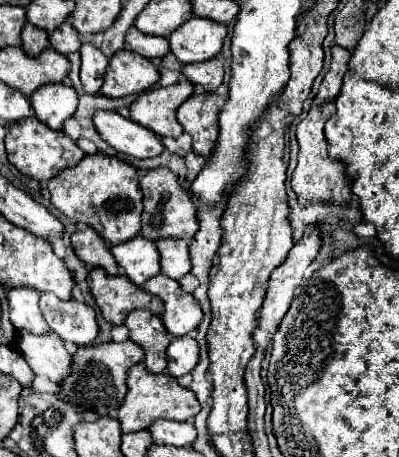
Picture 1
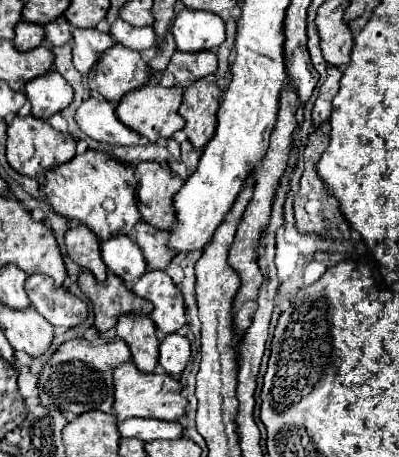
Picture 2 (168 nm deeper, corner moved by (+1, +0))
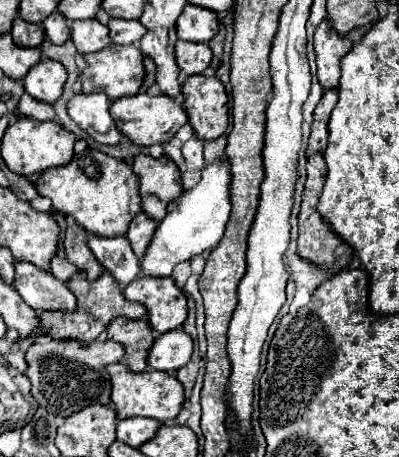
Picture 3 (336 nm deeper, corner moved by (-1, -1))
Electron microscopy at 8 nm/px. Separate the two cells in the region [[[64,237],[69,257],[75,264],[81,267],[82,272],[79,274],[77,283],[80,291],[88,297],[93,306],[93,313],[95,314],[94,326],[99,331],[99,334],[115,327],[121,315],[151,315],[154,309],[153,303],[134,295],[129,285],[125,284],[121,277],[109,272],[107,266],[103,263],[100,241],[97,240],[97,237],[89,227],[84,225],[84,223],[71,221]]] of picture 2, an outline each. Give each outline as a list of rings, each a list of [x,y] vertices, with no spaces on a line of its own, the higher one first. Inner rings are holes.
[[[71,221],[64,237],[66,251],[71,260],[79,265],[81,270],[91,271],[95,279],[106,279],[109,270],[103,263],[100,241],[93,231],[84,223]]]
[[[82,270],[77,283],[93,306],[94,326],[99,334],[115,327],[121,315],[150,316],[153,312],[153,303],[134,295],[129,285],[112,272],[106,275],[106,279],[99,281],[91,271]]]

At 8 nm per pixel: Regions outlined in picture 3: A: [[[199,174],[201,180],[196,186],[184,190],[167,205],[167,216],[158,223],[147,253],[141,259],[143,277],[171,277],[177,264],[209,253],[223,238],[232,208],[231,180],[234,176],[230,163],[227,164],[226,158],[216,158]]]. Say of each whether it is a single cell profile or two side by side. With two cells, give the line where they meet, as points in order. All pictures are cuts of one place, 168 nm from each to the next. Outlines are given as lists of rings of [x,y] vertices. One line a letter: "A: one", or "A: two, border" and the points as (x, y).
A: one

